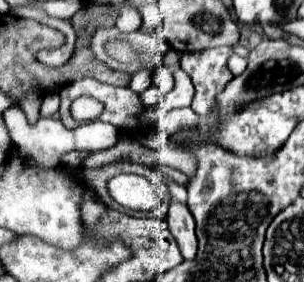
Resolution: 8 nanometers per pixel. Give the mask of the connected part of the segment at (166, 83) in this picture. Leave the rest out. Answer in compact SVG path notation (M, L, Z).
M156 67L156 69L154 69L154 85L156 85L162 93L168 93L168 91L174 87L172 69L168 69L168 67Z

